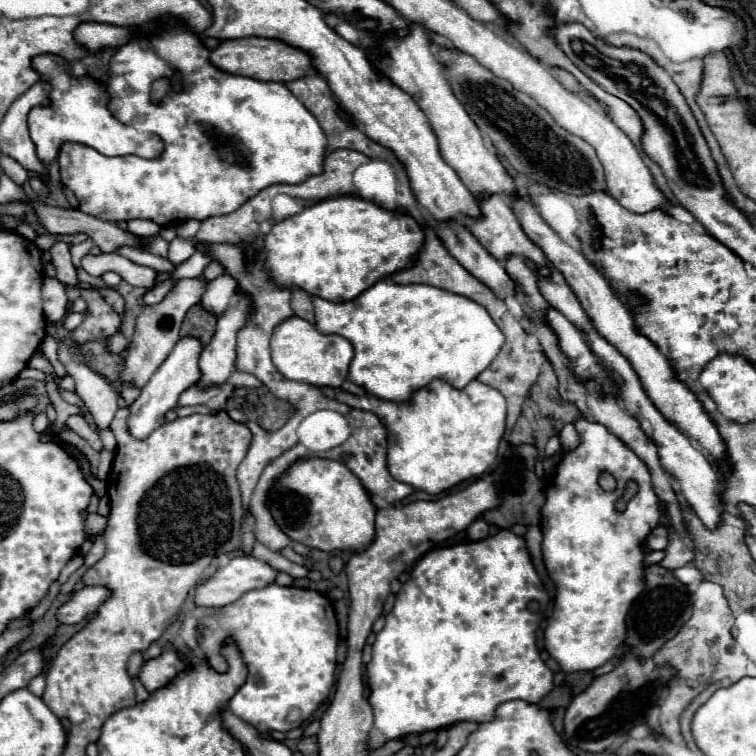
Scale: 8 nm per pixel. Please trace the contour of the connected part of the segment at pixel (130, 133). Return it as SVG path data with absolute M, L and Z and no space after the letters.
M41 53L31 59L31 67L51 85L49 105L33 107L27 115L29 135L35 145L35 153L43 165L49 165L57 159L63 143L81 143L93 147L107 157L137 155L143 159L155 159L163 153L163 141L159 137L139 137L139 131L133 125L125 125L109 111L109 91L105 85L97 83L91 75L75 77L69 73L69 63L53 53Z

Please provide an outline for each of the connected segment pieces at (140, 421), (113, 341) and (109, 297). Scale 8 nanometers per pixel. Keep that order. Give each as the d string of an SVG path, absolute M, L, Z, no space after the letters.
M183 337L177 341L177 345L173 347L173 351L169 353L169 357L163 361L163 365L155 371L155 375L149 379L149 383L141 389L141 395L129 405L129 417L127 417L127 431L131 431L131 435L135 439L147 439L151 435L151 431L155 431L159 427L159 419L167 413L167 409L173 409L179 395L197 383L199 379L199 355L201 355L201 343L193 337Z
M117 331L115 335L111 335L109 339L107 339L107 347L113 353L120 353L121 349L125 349L127 347L127 343L125 343L125 337L123 337L123 333L121 331Z
M99 289L99 293L103 295L103 299L119 313L119 315L123 315L123 311L125 311L125 301L123 301L123 297L115 291L115 289Z

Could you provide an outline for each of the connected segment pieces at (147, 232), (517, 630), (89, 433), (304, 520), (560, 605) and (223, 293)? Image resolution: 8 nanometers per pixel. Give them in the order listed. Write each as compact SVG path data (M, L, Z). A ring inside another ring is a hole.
M131 219L127 225L129 225L127 229L137 237L155 237L161 231L157 223L151 223L147 219Z
M501 529L483 541L473 541L467 545L453 545L453 547L439 547L439 549L429 551L425 557L421 557L419 563L413 567L409 581L403 583L403 587L395 599L395 607L387 615L385 627L377 633L375 643L371 645L373 655L371 655L371 661L367 663L367 681L369 681L369 689L371 689L369 703L373 709L375 723L373 723L369 741L367 741L367 749L375 751L391 739L403 739L409 733L421 735L425 731L447 729L447 727L451 727L451 723L459 723L459 721L475 721L475 723L491 721L495 709L505 701L521 699L527 703L539 703L539 699L545 697L553 689L553 673L539 657L539 651L535 645L535 631L539 627L539 621L543 619L547 603L549 603L549 597L543 591L541 579L531 563L529 551L525 547L525 539L517 537L509 529Z
M71 415L65 423L71 431L75 431L77 435L81 435L85 441L89 441L89 445L95 449L95 451L101 451L101 439L99 435L91 429L91 425L87 425L87 421L81 417L81 415Z
M297 459L273 481L267 509L289 539L319 551L363 551L375 537L375 507L359 479L339 461Z
M581 417L575 427L581 435L581 445L575 451L563 453L555 483L547 491L547 501L541 511L543 559L549 577L557 585L553 615L549 617L545 629L545 649L565 673L593 671L617 655L619 647L625 641L625 615L633 599L639 595L639 591L643 591L643 543L661 517L659 499L653 493L651 475L645 463L601 423L591 423ZM601 471L609 471L615 477L615 491L603 491L599 487L597 479ZM627 481L635 481L639 485L639 491L619 509L617 505Z
M221 275L207 285L207 291L203 293L203 299L199 299L199 305L205 311L211 311L213 315L219 317L219 315L223 315L223 311L227 309L229 301L235 293L237 293L235 279L229 275Z

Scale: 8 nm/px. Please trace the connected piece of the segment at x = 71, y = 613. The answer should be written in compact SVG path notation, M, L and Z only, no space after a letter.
M83 587L75 591L71 599L57 609L57 621L65 625L75 625L83 621L89 613L95 613L107 597L109 591L105 587Z

